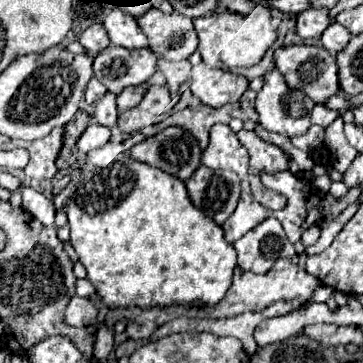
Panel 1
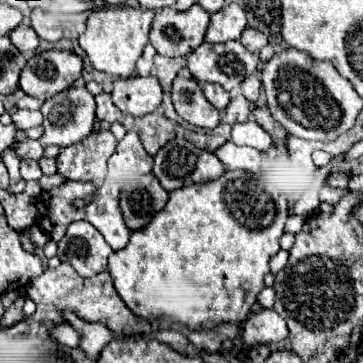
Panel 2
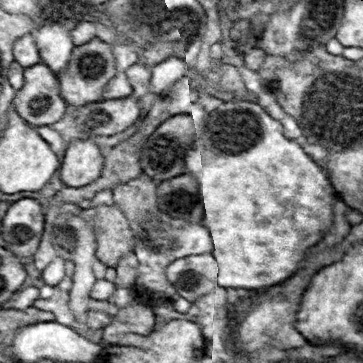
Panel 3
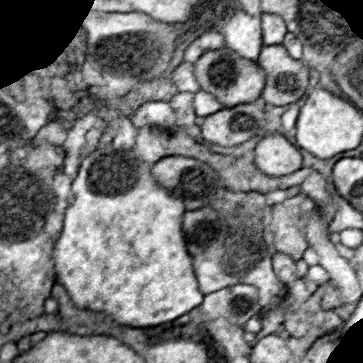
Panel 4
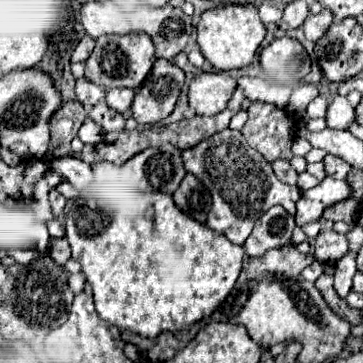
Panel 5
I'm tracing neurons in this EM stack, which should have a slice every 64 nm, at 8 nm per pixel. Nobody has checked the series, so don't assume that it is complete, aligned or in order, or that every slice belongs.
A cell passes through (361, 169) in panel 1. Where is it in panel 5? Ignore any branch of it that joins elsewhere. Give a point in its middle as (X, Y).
(334, 166)

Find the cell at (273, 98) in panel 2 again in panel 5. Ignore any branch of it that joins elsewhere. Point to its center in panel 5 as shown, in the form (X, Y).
(20, 107)

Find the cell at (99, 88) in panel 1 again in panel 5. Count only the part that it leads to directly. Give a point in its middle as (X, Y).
(89, 94)

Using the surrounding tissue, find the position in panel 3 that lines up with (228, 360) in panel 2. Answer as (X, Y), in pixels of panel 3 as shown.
(361, 219)

